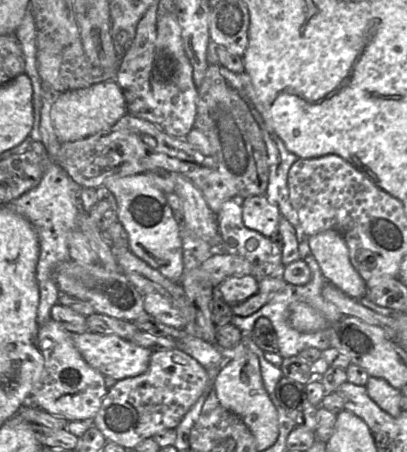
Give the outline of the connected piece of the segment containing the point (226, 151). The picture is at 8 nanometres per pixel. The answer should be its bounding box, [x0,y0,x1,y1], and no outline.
[195,65,269,200]

